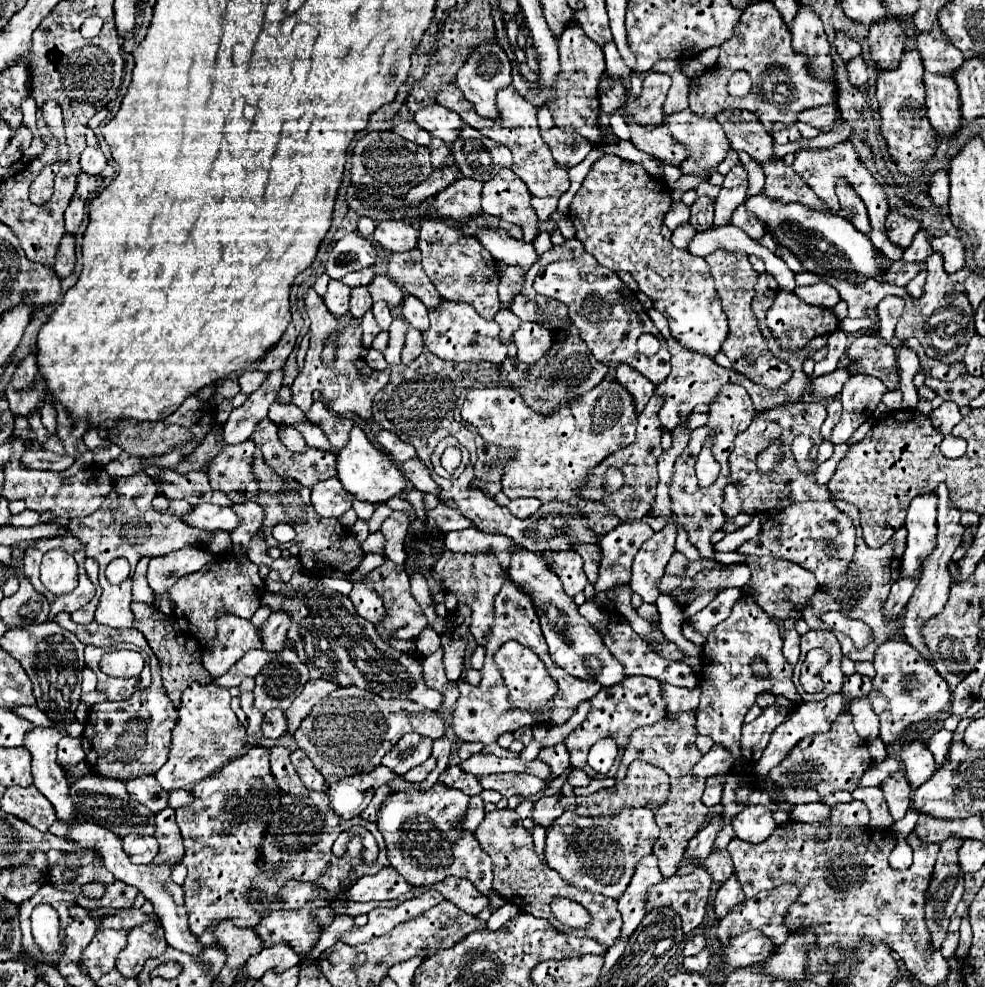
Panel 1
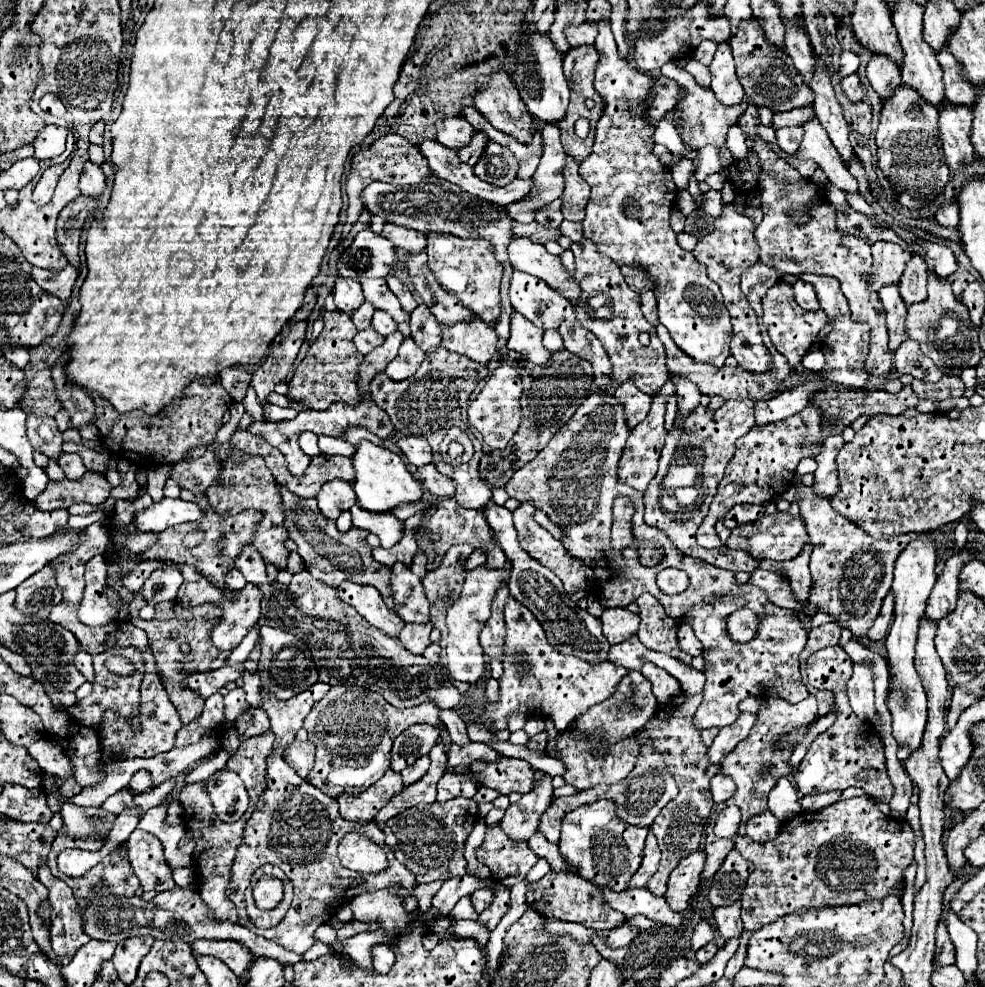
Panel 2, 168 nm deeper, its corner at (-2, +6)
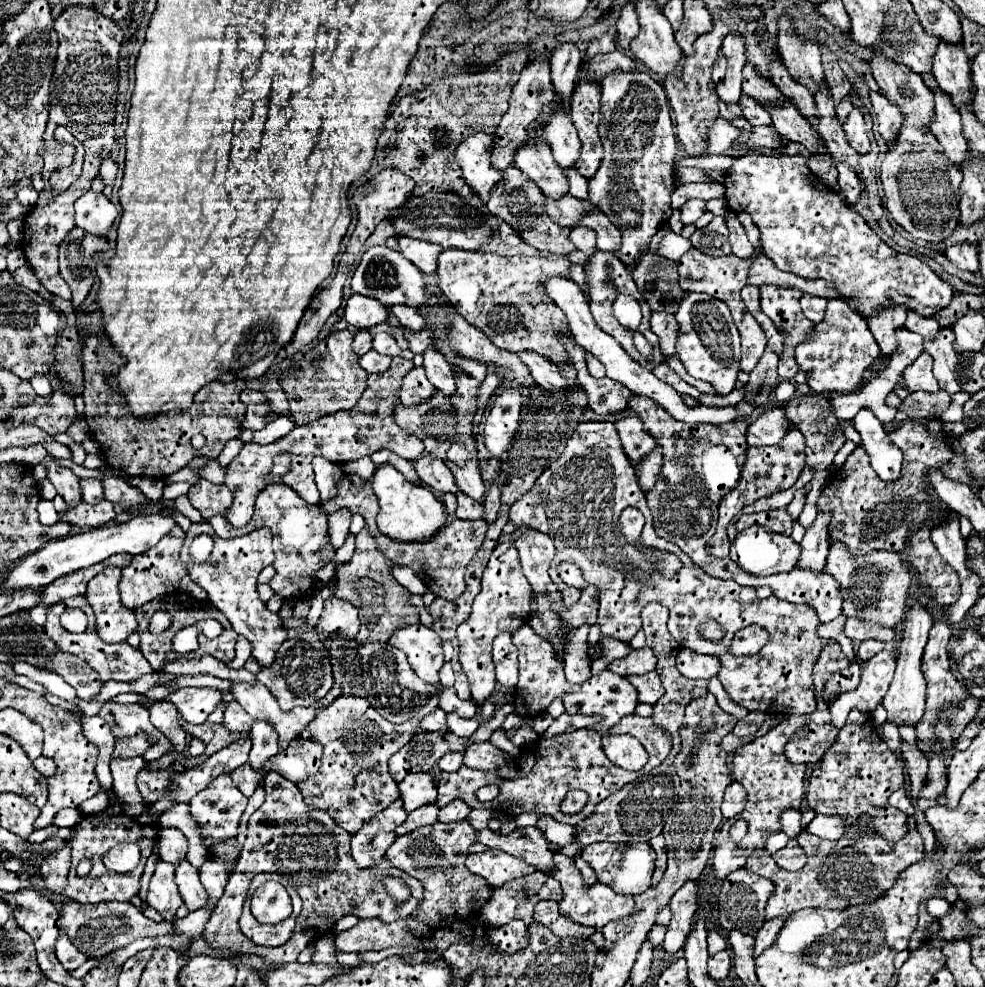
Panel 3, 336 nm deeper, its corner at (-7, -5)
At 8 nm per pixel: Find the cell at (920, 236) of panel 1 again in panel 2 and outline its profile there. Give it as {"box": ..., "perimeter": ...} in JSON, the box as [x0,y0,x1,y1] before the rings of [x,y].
{"box":[899,254,927,304],"perimeter":[[[913,254],[911,260],[907,262],[907,268],[901,276],[901,286],[899,292],[905,300],[905,304],[913,304],[919,300],[927,298],[927,264],[919,254]]]}

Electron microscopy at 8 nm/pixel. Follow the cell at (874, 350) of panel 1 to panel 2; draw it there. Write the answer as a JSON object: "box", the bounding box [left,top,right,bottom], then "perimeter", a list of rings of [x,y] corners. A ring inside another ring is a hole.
{"box":[739,106,893,376],"perimeter":[[[749,106],[739,122],[741,130],[753,138],[753,150],[759,158],[759,192],[761,195],[761,210],[763,210],[763,222],[755,228],[755,240],[759,246],[759,262],[775,268],[781,274],[825,274],[835,276],[841,282],[841,290],[849,300],[851,308],[851,320],[865,322],[871,326],[871,342],[869,342],[869,354],[865,360],[865,370],[871,376],[887,376],[891,372],[893,354],[887,348],[887,332],[885,332],[885,312],[881,306],[881,300],[877,292],[869,286],[869,272],[871,272],[871,246],[865,240],[859,240],[857,236],[849,236],[845,232],[839,232],[835,220],[837,210],[835,204],[827,202],[823,196],[819,196],[819,188],[811,184],[811,180],[803,178],[797,168],[793,168],[789,162],[785,162],[777,152],[769,148],[769,142],[763,140],[757,134],[759,112],[755,106]],[[807,218],[807,222],[799,224],[795,220]]]}

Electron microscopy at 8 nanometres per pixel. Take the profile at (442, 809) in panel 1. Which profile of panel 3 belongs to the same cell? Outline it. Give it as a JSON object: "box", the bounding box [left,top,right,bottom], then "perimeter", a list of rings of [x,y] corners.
{"box":[336,821,496,963],"perimeter":[[[466,821],[434,823],[404,837],[398,837],[386,851],[386,859],[392,863],[392,867],[416,877],[422,883],[424,897],[420,905],[406,921],[384,923],[380,919],[360,919],[352,929],[336,935],[336,947],[346,953],[360,953],[412,945],[424,947],[430,955],[426,957],[426,963],[432,963],[442,959],[444,951],[454,943],[468,943],[474,949],[490,945],[488,935],[492,929],[496,929],[496,925],[486,925],[480,919],[480,909],[486,901],[490,901],[494,887],[478,875],[472,875],[464,865],[468,857],[468,847],[472,843],[476,843],[476,831]]]}

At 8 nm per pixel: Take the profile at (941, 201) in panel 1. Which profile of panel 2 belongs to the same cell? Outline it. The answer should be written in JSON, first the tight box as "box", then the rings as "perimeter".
{"box":[935,200,959,226],"perimeter":[[[955,200],[943,204],[943,206],[937,210],[935,220],[937,220],[941,226],[957,226],[957,224],[959,224],[959,208],[957,208]]]}

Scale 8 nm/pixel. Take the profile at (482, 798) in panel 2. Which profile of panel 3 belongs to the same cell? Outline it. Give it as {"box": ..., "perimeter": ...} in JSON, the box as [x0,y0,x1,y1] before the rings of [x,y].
{"box":[466,809,554,873],"perimeter":[[[476,809],[470,811],[466,821],[472,823],[472,827],[476,829],[478,843],[490,849],[500,849],[508,855],[514,855],[516,859],[522,859],[528,865],[534,865],[542,873],[554,871],[552,851],[548,849],[548,841],[538,827],[516,829],[512,835],[502,837],[500,833],[494,833],[484,825],[484,811],[476,811]]]}

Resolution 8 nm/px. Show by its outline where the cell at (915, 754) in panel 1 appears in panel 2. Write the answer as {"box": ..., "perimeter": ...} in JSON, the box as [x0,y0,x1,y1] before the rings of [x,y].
{"box":[885,532,937,752],"perimeter":[[[933,532],[915,534],[895,562],[895,580],[891,588],[895,594],[895,620],[885,640],[887,662],[891,670],[891,694],[887,698],[887,706],[893,714],[893,736],[897,744],[907,746],[911,752],[917,752],[921,748],[923,732],[927,726],[927,698],[919,674],[915,672],[913,656],[915,656],[915,636],[917,636],[919,616],[925,614],[925,602],[937,582],[935,562],[937,562],[937,550],[935,550]]]}

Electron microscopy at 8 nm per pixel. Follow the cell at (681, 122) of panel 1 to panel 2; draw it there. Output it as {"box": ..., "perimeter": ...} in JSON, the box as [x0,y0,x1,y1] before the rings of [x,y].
{"box":[725,124,749,162],"perimeter":[[[737,124],[729,126],[725,146],[729,148],[729,152],[731,152],[733,160],[737,160],[737,162],[745,160],[745,158],[747,158],[747,154],[749,154],[749,148],[747,148],[747,144],[745,144],[745,134],[741,132],[741,128],[739,128]]]}

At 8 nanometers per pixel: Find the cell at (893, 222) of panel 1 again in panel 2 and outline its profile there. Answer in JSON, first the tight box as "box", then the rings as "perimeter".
{"box":[871,242,911,292],"perimeter":[[[875,242],[871,246],[873,270],[871,270],[871,288],[877,292],[883,284],[899,282],[911,252],[903,250],[893,242]]]}

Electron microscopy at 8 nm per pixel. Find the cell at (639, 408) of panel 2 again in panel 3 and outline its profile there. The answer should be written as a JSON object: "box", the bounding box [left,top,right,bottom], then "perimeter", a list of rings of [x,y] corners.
{"box":[614,413,656,465],"perimeter":[[[636,413],[624,415],[614,425],[618,431],[620,443],[624,447],[624,453],[632,465],[638,465],[656,447],[656,441],[652,439],[652,435],[642,431],[642,423]]]}

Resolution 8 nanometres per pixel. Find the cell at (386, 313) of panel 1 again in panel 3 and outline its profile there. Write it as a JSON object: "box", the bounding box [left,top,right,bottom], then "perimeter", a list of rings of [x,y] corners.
{"box":[374,333,412,359],"perimeter":[[[376,333],[374,335],[374,349],[380,353],[380,355],[404,355],[406,359],[412,359],[412,353],[410,351],[402,351],[398,345],[396,345],[396,341],[394,341],[394,337],[392,335],[388,335],[388,333]]]}

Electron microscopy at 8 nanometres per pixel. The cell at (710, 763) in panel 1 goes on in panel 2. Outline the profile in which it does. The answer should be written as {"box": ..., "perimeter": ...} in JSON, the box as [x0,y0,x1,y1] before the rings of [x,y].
{"box":[707,714,755,764],"perimeter":[[[739,714],[739,720],[735,724],[721,728],[713,744],[709,746],[709,752],[707,752],[709,762],[721,764],[721,760],[737,746],[737,742],[741,742],[749,734],[753,724],[755,724],[755,714]]]}

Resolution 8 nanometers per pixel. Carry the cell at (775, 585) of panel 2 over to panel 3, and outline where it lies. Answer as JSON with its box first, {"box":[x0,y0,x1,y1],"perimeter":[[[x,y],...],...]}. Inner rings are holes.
{"box":[818,615,854,661],"perimeter":[[[844,615],[836,617],[836,619],[830,621],[830,623],[822,623],[818,635],[824,637],[824,639],[830,639],[830,641],[840,643],[840,645],[842,645],[842,651],[854,661],[854,649],[852,649],[850,639],[844,635],[844,623],[846,623],[846,617],[844,617]],[[824,633],[826,633],[826,635],[824,635]]]}

